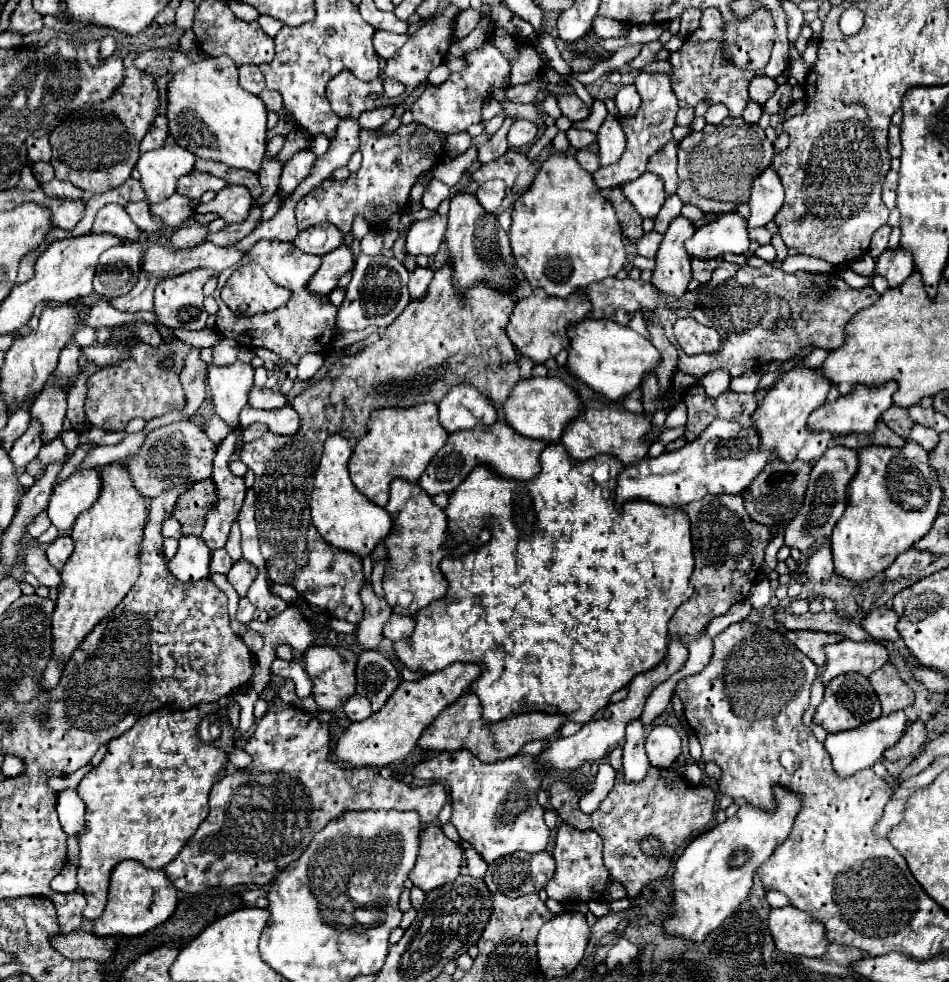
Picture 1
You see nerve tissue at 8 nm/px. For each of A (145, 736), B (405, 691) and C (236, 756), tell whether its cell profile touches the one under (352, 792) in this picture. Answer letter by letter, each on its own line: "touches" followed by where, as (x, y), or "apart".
A: touches (199, 824)
B: touches (349, 765)
C: touches (250, 758)

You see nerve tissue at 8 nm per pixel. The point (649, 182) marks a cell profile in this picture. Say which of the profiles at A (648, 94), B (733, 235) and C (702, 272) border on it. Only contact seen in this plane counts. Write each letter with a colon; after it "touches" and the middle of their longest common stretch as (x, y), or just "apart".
A: touches (633, 179)
B: apart
C: apart

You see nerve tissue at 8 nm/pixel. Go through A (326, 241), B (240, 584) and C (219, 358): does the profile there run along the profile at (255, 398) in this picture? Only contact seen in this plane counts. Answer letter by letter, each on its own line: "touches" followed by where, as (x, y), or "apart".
A: apart
B: apart
C: apart

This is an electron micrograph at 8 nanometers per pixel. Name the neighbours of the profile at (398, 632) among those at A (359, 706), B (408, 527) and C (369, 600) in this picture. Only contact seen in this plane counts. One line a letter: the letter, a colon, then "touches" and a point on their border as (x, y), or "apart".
A: apart
B: touches (403, 614)
C: touches (385, 623)

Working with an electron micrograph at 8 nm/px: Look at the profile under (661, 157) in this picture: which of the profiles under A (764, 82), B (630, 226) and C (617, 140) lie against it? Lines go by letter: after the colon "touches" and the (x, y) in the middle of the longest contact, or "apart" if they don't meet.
A: apart
B: apart
C: apart

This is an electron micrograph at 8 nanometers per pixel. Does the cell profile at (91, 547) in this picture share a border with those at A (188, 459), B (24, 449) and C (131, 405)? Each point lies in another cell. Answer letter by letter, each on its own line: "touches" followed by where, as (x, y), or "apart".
A: touches (132, 480)
B: apart
C: apart

